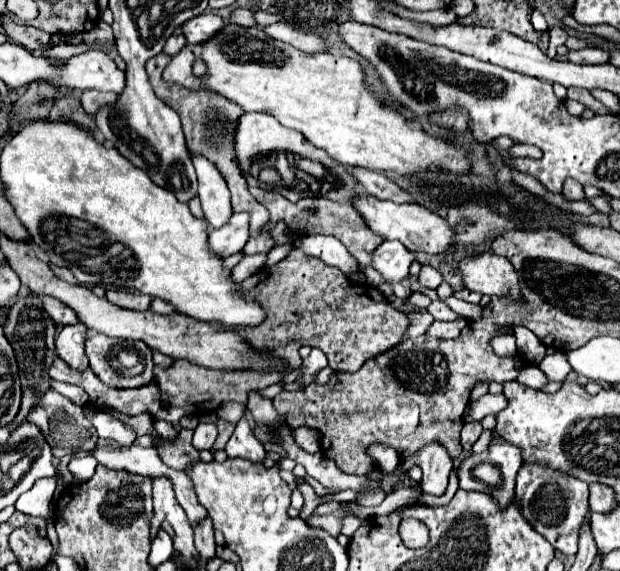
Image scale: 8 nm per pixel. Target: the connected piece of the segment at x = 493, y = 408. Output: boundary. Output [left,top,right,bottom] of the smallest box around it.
[465,393,507,421]

